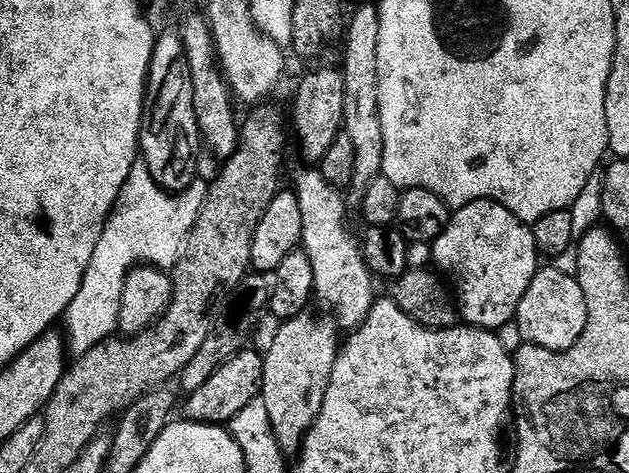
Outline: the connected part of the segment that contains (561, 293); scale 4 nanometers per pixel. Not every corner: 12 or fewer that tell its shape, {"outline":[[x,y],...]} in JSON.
{"outline":[[537,268],[515,321],[527,344],[561,353],[586,331],[576,278]]}

